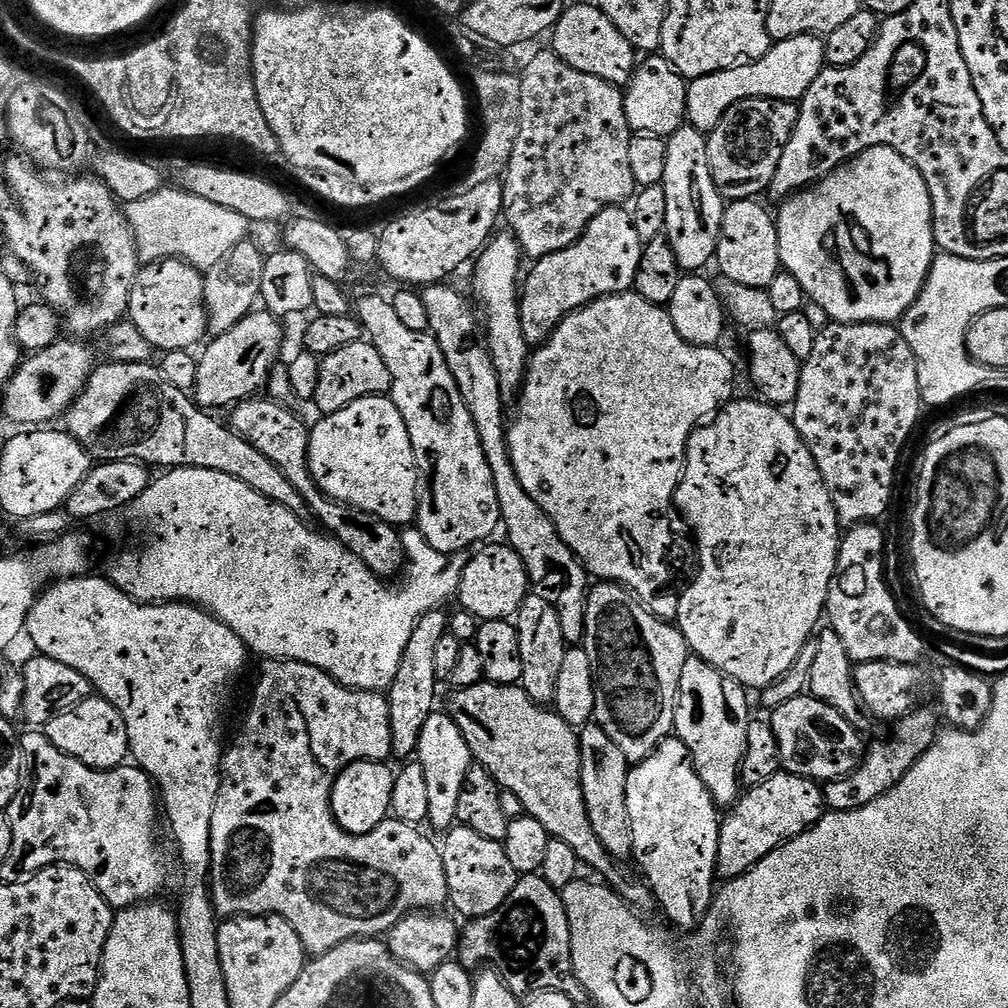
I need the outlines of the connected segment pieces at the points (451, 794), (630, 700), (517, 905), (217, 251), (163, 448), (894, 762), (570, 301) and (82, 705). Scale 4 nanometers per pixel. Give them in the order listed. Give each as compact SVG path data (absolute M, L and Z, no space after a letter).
M434 710L430 718L426 718L426 726L422 726L422 734L416 747L416 756L426 774L430 806L427 823L448 830L456 824L458 798L462 795L462 786L466 782L466 770L470 770L474 761L470 746L466 746L466 738L462 738L462 730L458 730L454 718L447 711Z
M611 582L589 587L582 647L590 654L596 683L595 723L610 734L630 762L648 757L674 732L676 695L690 649L675 623L660 620L627 588Z
M524 874L509 896L493 913L469 919L463 925L458 945L458 960L469 970L491 966L506 982L506 986L521 998L529 998L538 992L565 992L572 1001L580 1002L586 993L572 969L572 931L564 909L563 895L539 874Z
M162 186L154 194L130 202L126 205L126 215L136 239L136 254L144 264L175 258L207 270L229 259L250 236L250 221L242 218L242 214L234 214L234 210L226 210L226 206L198 198L180 186Z
M155 363L104 364L101 368L93 367L91 378L69 406L66 431L97 461L140 460L160 470L218 470L246 482L250 490L286 506L294 515L307 517L308 504L298 492L298 486L258 446L250 446L246 438L233 432L227 423L219 424L212 416L215 415L201 408L189 393L170 386Z
M917 706L907 715L901 716L899 720L895 721L891 725L892 733L889 734L888 740L876 740L869 748L867 745L860 764L850 776L843 780L829 780L823 785L824 803L831 811L845 812L846 810L858 810L862 806L870 806L870 802L874 802L874 798L882 798L882 794L886 794L886 790L893 788L915 766L918 758L922 758L922 754L926 754L926 750L930 750L930 746L938 735L938 727L936 728L938 712L935 707L932 707L933 709L924 707Z
M617 206L599 212L578 242L566 250L558 250L558 254L535 261L528 281L527 276L523 281L520 298L522 334L526 334L529 345L539 346L549 340L555 328L572 312L601 300L603 296L629 291L636 283L643 249L638 230L634 230L631 211Z
M89 698L78 702L70 710L50 718L50 722L43 725L42 731L54 746L58 746L58 750L78 758L78 762L91 768L119 768L130 756L126 722L108 700Z

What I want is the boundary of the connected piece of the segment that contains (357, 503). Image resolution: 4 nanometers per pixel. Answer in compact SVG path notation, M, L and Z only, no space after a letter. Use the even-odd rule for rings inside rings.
M391 395L358 398L358 402L350 402L350 406L346 406L337 412L321 415L319 419L320 421L316 425L314 423L311 425L308 434L308 469L314 478L314 482L324 492L324 495L331 498L331 500L338 501L339 504L349 504L366 514L374 514L379 520L387 524L403 526L403 524L409 523L408 525L411 525L416 519L416 511L420 509L422 477L418 462L414 458L414 446L410 442L410 430L406 430L406 422L402 418L398 406L392 401Z

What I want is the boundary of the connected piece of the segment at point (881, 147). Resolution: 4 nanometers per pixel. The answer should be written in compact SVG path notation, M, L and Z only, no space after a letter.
M873 144L864 152L859 152L852 160L841 164L823 180L799 192L792 193L779 205L780 212L775 213L776 229L778 230L778 250L783 271L794 274L798 282L802 282L802 290L809 301L812 300L828 315L829 321L837 324L891 324L899 321L908 312L908 307L919 297L924 289L928 272L932 269L932 262L938 255L936 239L932 233L932 203L930 190L922 178L922 174L898 150L885 144Z

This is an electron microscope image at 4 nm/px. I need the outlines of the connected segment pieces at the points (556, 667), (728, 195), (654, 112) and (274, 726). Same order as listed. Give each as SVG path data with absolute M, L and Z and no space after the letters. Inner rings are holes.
M529 594L524 597L520 611L514 617L514 623L518 630L518 650L522 650L522 678L519 687L536 704L551 705L556 698L562 658L566 658L566 650L570 646L564 640L558 612L546 598Z
M754 98L738 102L722 114L722 122L707 137L710 174L725 201L750 200L759 197L759 192L767 193L771 189L774 170L778 170L782 150L790 142L799 113L793 101Z
M648 54L636 65L631 82L623 89L626 122L630 122L633 133L648 132L652 136L672 136L685 127L688 111L686 94L689 81L676 71L676 67L663 55Z
M268 658L263 661L263 664L260 681L252 692L252 705L244 716L244 725L241 726L240 733L233 738L232 745L230 743L227 745L220 770L220 789L210 826L210 854L212 855L210 895L217 917L281 916L283 920L290 922L290 926L294 926L305 953L313 957L326 954L334 946L347 940L383 937L409 912L443 909L440 907L449 903L449 890L441 849L436 844L432 845L420 833L421 829L417 825L404 824L401 820L389 818L383 820L372 832L351 836L332 817L332 787L340 771L359 760L384 762L392 756L390 706L387 695L383 691L363 692L360 688L347 688L346 685L339 684L333 676L328 676L322 670L297 660Z

